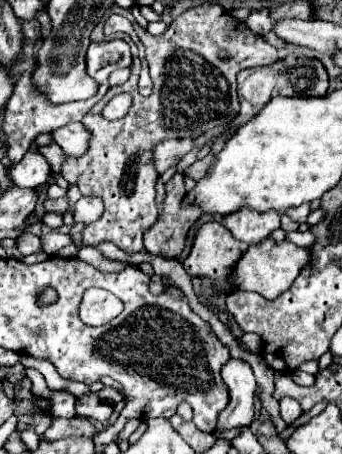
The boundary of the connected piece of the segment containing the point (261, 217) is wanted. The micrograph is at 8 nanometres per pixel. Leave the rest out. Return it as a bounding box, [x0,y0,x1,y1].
[224,208,280,244]

